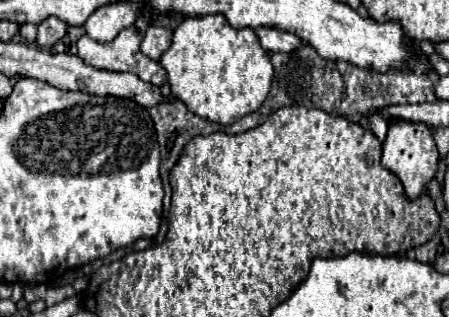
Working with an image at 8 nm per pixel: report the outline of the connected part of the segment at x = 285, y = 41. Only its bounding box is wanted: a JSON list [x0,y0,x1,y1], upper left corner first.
[256,28,302,52]

